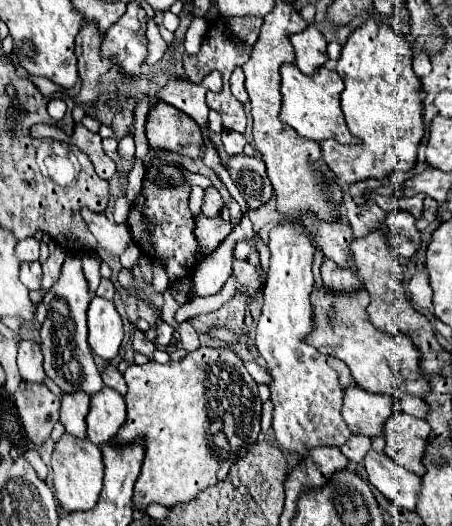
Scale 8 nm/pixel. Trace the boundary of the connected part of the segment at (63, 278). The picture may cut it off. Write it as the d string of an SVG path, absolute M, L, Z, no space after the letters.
M69 254L59 280L47 290L43 304L47 308L47 318L41 326L41 350L45 356L45 374L51 378L65 394L67 392L85 392L93 396L105 384L99 368L95 366L91 346L87 342L87 306L91 302L91 292L87 280L81 272L81 258L77 254Z

